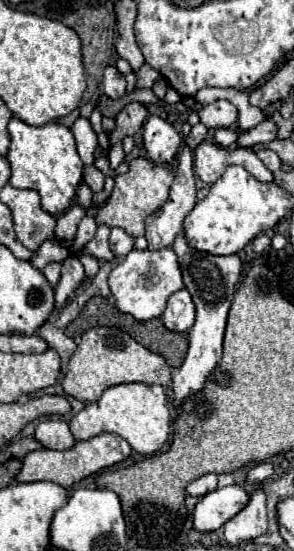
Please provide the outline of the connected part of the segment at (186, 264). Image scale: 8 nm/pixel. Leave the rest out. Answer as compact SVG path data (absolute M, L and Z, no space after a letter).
M180 233L176 237L172 249L178 255L180 271L184 277L184 287L188 289L188 293L192 295L192 301L196 305L196 323L188 331L188 339L190 339L188 355L184 359L182 367L178 369L178 373L174 373L174 377L172 377L176 401L182 403L182 399L186 399L186 395L190 395L192 391L202 387L208 373L216 367L218 359L222 357L222 337L224 337L226 317L228 317L228 309L232 303L234 285L236 285L240 271L242 271L242 261L238 255L220 257L220 255L196 251L186 243L184 233Z

